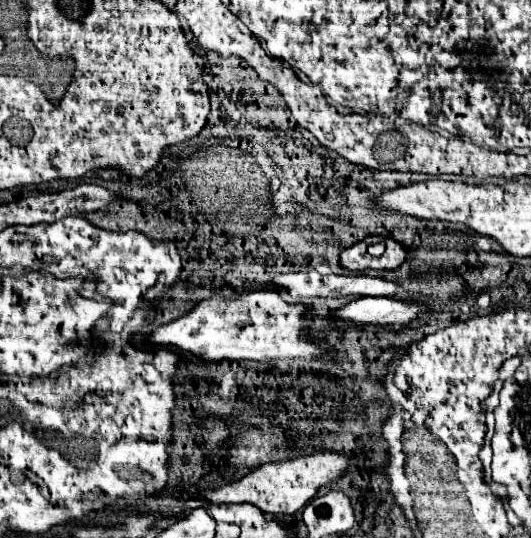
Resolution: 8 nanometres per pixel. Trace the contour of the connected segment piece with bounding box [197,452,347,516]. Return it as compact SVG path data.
M323 452L315 456L305 456L305 458L295 458L295 460L285 460L285 462L267 462L241 478L235 484L227 484L223 488L215 490L203 490L197 498L207 498L213 504L223 504L223 502L251 502L257 508L269 512L269 514L293 514L299 508L307 504L317 492L319 486L331 484L341 476L341 472L347 468L347 458L335 452Z

